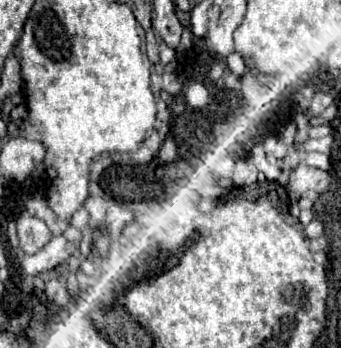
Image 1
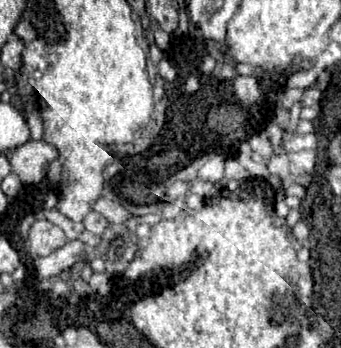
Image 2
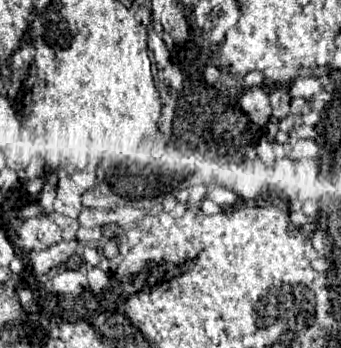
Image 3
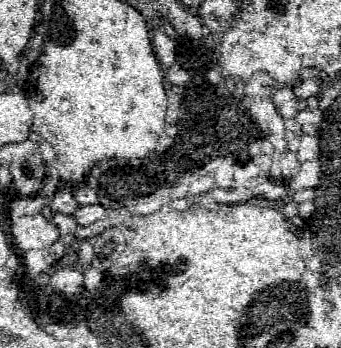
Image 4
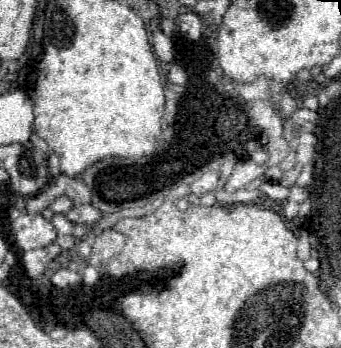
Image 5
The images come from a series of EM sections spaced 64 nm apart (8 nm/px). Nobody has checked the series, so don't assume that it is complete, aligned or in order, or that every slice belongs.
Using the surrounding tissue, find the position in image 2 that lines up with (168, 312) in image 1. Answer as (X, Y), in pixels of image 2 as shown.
(173, 324)

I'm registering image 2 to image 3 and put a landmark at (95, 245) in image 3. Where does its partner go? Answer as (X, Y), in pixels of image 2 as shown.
(100, 252)

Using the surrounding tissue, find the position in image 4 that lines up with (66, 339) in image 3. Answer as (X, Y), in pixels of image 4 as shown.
(61, 339)

